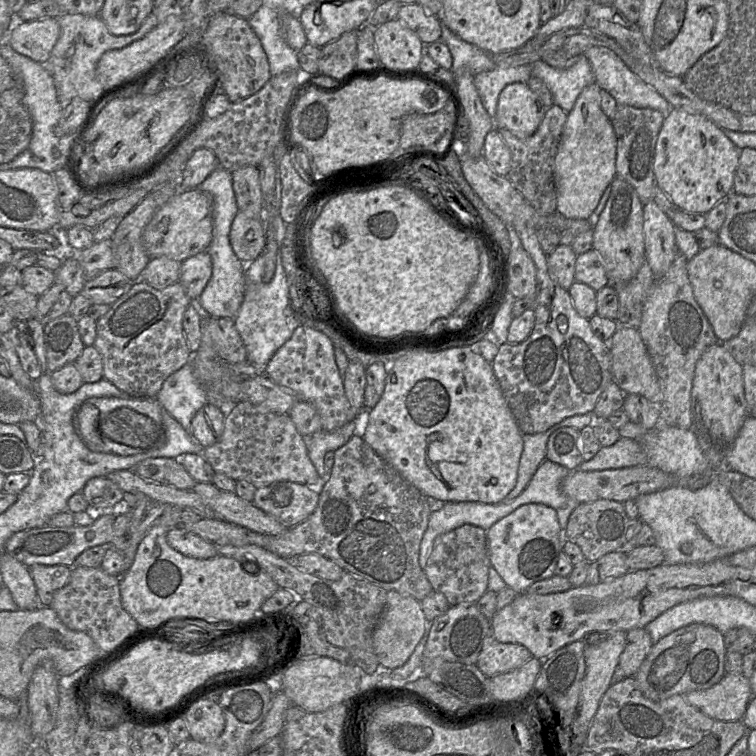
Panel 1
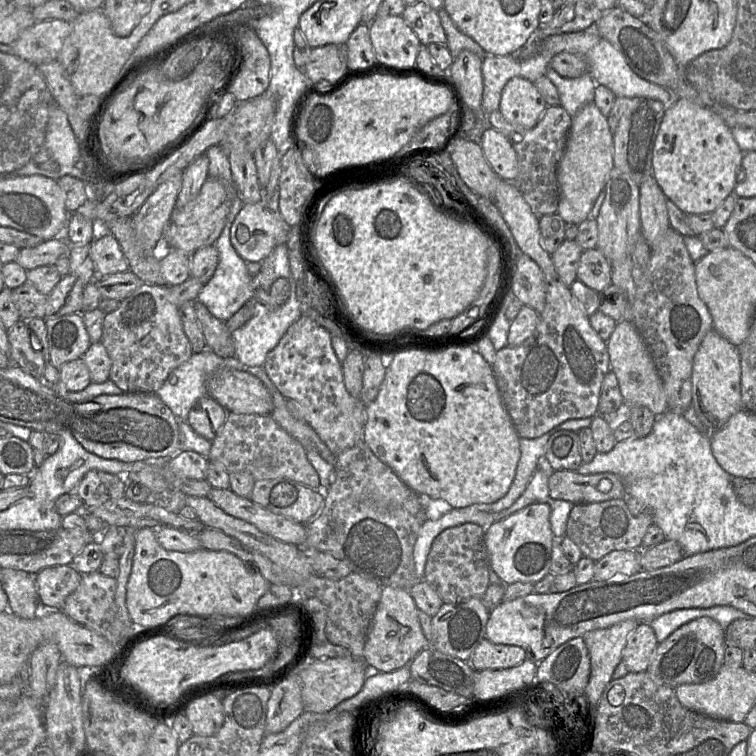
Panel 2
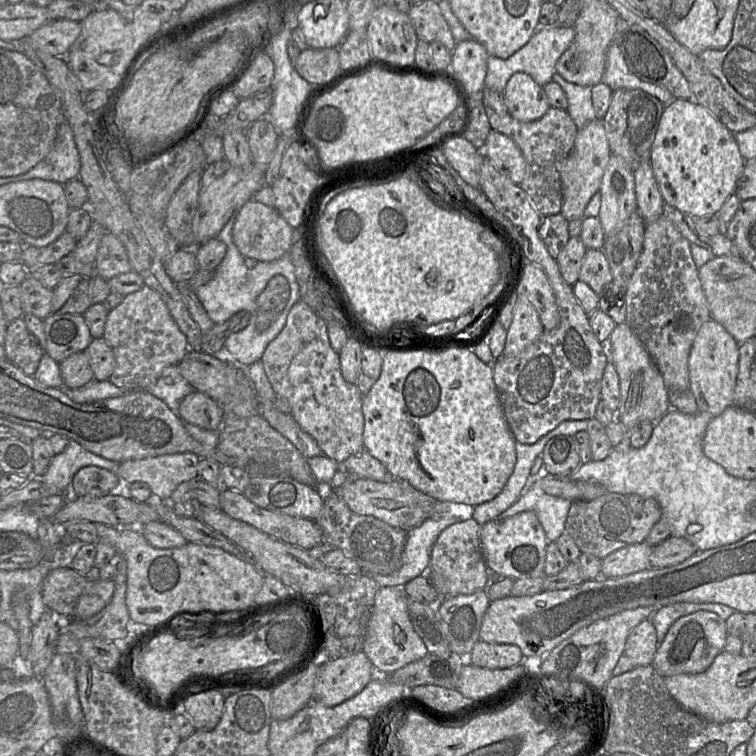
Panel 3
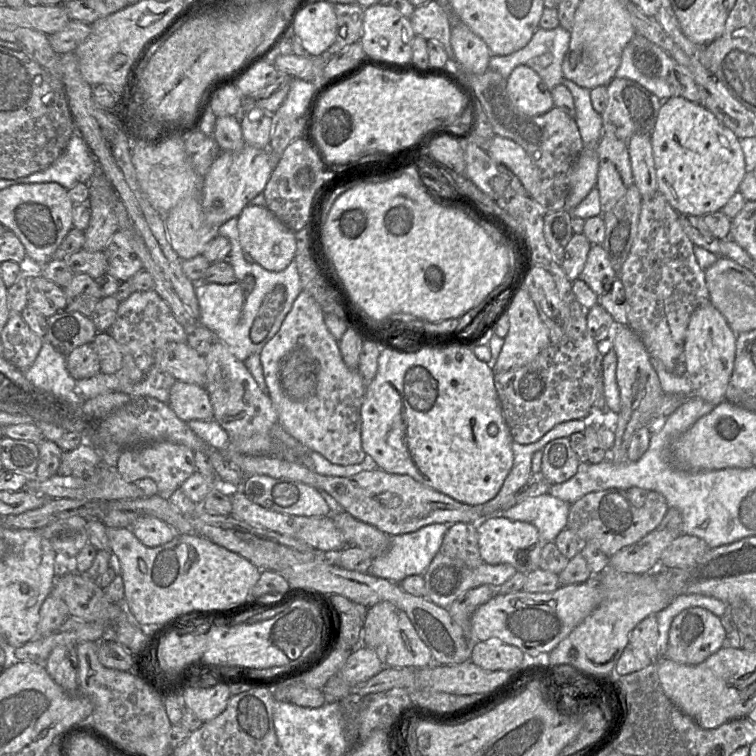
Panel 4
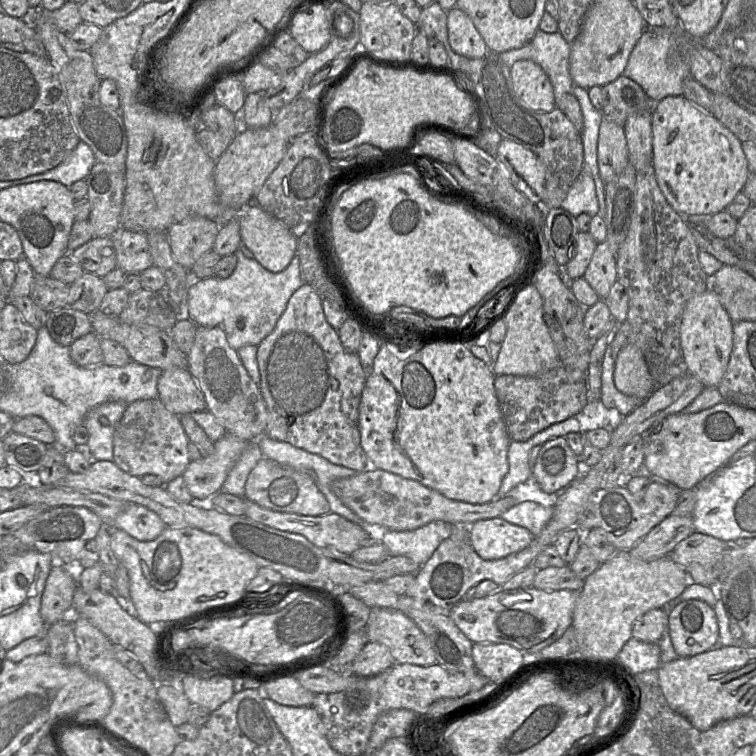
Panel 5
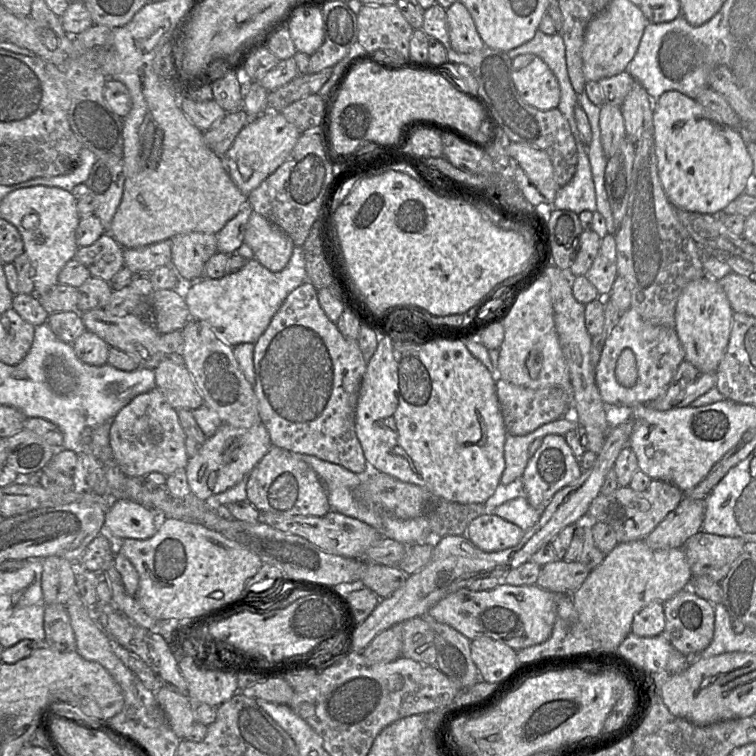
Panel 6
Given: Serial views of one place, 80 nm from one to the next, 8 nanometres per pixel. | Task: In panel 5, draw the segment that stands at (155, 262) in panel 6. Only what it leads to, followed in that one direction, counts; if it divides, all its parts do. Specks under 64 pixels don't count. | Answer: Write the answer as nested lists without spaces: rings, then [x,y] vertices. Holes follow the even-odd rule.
[[[119,228],[112,240],[116,252],[117,268],[128,274],[140,274],[153,266],[149,243],[144,232]]]

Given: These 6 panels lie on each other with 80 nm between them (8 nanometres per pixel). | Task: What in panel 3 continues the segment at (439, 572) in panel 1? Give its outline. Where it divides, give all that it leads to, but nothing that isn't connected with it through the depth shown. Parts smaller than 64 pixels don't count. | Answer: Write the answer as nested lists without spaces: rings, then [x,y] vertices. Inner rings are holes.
[[[474,519],[457,521],[446,528],[434,543],[427,577],[431,577],[440,597],[455,597],[469,595],[480,590],[486,590],[491,582],[491,572],[483,557],[480,529]]]

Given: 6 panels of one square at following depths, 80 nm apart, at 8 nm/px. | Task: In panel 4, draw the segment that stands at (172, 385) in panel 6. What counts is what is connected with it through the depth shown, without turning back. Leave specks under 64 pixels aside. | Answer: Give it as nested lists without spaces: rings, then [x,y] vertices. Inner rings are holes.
[[[176,380],[170,390],[169,407],[178,418],[191,420],[214,420],[210,397],[204,387]]]

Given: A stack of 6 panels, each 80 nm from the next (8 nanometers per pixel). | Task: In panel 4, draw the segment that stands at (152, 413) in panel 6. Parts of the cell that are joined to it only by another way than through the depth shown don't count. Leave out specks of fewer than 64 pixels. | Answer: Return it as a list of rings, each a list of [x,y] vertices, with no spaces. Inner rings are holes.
[[[171,442],[124,448],[120,452],[116,469],[122,478],[130,483],[143,478],[151,478],[157,485],[157,495],[167,500],[186,479],[196,472],[194,451],[184,445]]]

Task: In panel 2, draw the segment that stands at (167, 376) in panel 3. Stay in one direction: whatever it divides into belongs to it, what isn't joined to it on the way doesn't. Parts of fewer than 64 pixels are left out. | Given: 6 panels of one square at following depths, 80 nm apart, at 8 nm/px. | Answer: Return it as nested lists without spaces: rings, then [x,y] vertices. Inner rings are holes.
[[[206,348],[192,356],[179,367],[170,372],[162,386],[155,392],[164,404],[172,411],[179,421],[187,422],[192,406],[202,397],[207,395],[207,382],[209,378],[221,369],[236,369],[248,371],[248,367],[235,357],[220,357]]]

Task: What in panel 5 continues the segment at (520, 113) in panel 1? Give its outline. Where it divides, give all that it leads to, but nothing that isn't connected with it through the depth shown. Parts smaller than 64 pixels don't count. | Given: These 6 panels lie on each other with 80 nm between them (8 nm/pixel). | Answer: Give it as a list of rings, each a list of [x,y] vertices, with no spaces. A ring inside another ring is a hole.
[[[518,60],[510,71],[514,93],[524,107],[536,112],[550,112],[556,108],[552,84],[538,64]]]

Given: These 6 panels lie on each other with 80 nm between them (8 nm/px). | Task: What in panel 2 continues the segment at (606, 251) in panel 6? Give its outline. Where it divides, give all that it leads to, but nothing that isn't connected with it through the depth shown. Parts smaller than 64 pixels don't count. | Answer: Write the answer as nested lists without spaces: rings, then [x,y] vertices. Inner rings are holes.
[[[597,248],[583,251],[577,270],[577,279],[597,293],[611,284],[611,265]]]

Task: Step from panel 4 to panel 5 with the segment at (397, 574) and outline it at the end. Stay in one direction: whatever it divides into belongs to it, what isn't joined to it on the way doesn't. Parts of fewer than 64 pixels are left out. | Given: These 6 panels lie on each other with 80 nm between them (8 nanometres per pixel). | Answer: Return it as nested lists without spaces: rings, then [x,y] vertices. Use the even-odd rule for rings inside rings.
[[[433,521],[411,531],[379,530],[372,540],[381,541],[391,556],[406,556],[420,567],[426,563],[440,543],[449,538],[450,523]]]

